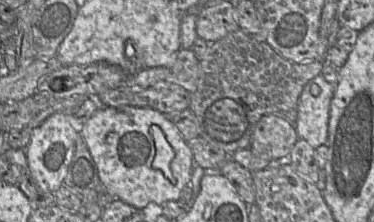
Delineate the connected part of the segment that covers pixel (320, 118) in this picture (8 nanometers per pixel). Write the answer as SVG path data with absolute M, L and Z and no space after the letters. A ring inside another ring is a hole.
M320 74L305 85L299 97L294 126L298 138L307 141L315 149L327 142L330 104L334 92L335 86ZM314 83L321 89L318 96L310 93Z

